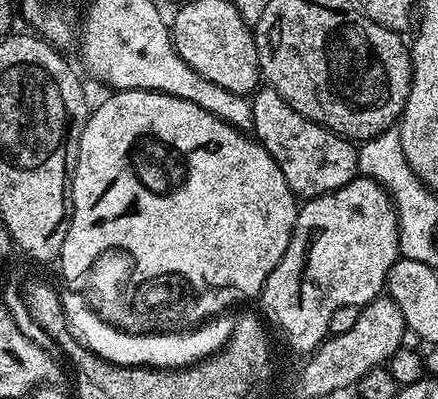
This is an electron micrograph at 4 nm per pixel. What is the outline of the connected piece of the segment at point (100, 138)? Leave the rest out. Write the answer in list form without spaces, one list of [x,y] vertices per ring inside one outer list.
[[[143,88],[115,91],[99,108],[95,107],[91,111],[90,119],[84,126],[82,145],[78,148],[78,161],[70,181],[70,206],[70,225],[60,257],[60,272],[63,277],[82,274],[83,269],[94,260],[94,256],[98,256],[102,248],[110,248],[110,244],[126,244],[126,248],[134,248],[136,255],[162,248],[162,252],[170,256],[170,248],[178,248],[178,260],[182,260],[178,268],[182,268],[182,272],[186,272],[190,280],[204,280],[209,284],[234,284],[234,288],[249,291],[251,288],[254,294],[261,293],[268,274],[272,274],[280,258],[284,258],[284,250],[288,250],[299,210],[294,191],[288,186],[288,182],[284,182],[284,174],[280,174],[280,166],[276,166],[272,154],[268,154],[266,147],[259,144],[257,139],[239,132],[231,124],[208,114],[208,110],[200,110],[200,106],[189,103],[184,98],[176,98],[163,92],[145,92]]]

